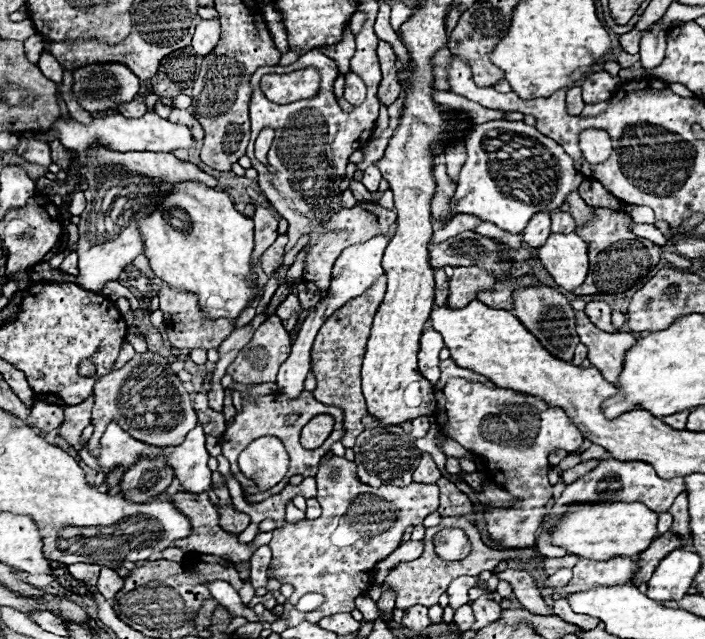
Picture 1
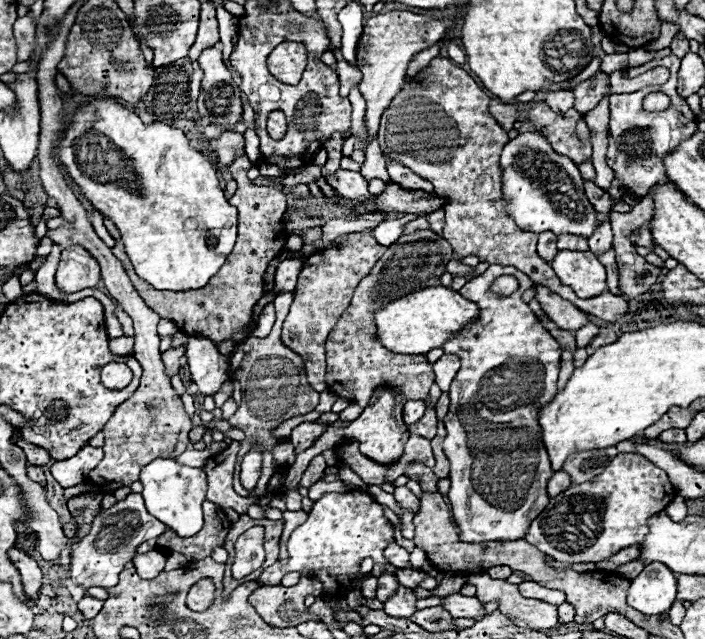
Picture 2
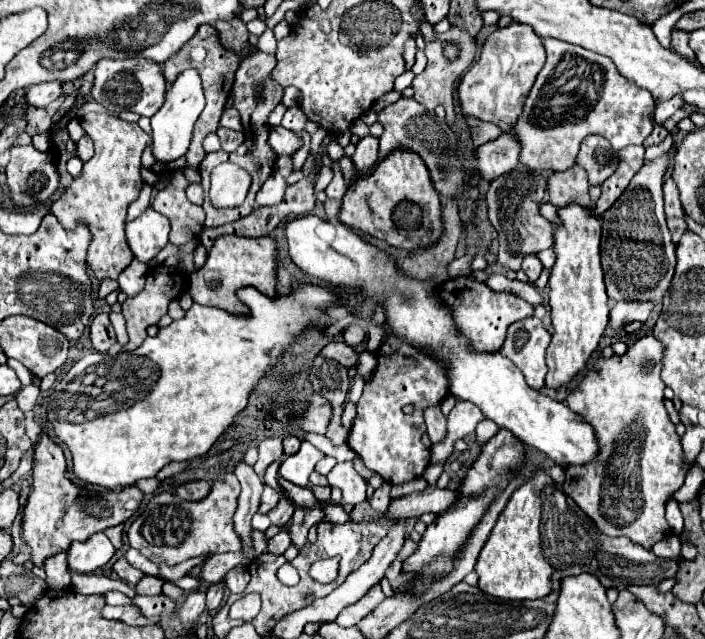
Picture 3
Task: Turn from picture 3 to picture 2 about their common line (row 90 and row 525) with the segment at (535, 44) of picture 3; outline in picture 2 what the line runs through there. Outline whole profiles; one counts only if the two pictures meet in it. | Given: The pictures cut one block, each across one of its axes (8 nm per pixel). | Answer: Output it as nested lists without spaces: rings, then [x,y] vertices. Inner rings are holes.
[[[490,266],[482,276],[472,278],[468,284],[462,286],[460,294],[478,304],[478,318],[470,322],[470,326],[466,326],[462,334],[454,334],[454,338],[448,338],[444,346],[446,354],[458,354],[462,362],[450,386],[450,408],[444,418],[444,454],[450,460],[452,482],[446,496],[450,500],[454,520],[460,528],[462,542],[480,544],[494,540],[520,540],[526,536],[532,520],[548,504],[546,484],[554,472],[542,444],[536,416],[538,410],[556,394],[562,346],[542,328],[528,304],[522,302],[522,294],[528,288],[532,288],[532,280],[512,266]],[[506,274],[514,276],[520,282],[518,290],[510,296],[498,296],[490,292],[494,280]]]

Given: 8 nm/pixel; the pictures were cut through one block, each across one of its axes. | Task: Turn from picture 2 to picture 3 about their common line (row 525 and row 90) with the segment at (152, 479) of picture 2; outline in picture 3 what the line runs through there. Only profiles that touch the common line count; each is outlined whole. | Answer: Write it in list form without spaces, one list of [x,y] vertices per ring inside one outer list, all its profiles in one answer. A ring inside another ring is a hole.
[[[194,68],[184,70],[172,84],[168,84],[164,92],[164,104],[152,116],[152,152],[160,162],[174,162],[186,154],[192,140],[194,124],[202,108],[204,108],[204,92],[202,92],[200,74]]]

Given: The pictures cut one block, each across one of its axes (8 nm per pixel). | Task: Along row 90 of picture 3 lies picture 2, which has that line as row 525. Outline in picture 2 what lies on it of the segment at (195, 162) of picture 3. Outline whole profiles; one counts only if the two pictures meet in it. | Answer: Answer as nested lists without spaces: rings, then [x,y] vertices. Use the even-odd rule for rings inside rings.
[[[204,502],[204,528],[198,534],[190,538],[180,538],[172,530],[166,530],[164,534],[160,534],[156,544],[162,548],[166,546],[166,550],[180,552],[188,560],[202,560],[210,556],[216,546],[224,544],[230,526],[232,524],[228,522],[222,508],[214,506],[212,502]]]

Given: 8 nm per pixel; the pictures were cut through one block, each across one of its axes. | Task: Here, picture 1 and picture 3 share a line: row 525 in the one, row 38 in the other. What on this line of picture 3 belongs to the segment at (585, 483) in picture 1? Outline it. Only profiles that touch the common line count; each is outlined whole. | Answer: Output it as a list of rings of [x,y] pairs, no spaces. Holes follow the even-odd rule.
[[[546,38],[542,42],[544,42],[546,54],[548,54],[548,60],[546,60],[544,68],[540,70],[540,74],[532,86],[532,92],[526,98],[520,120],[512,128],[512,132],[518,136],[518,140],[522,144],[522,152],[520,152],[522,164],[526,164],[532,170],[560,172],[574,164],[582,140],[590,134],[604,136],[612,144],[614,150],[622,150],[630,144],[642,144],[652,134],[652,130],[654,130],[652,114],[654,114],[656,102],[646,88],[640,88],[632,80],[624,78],[618,72],[616,64],[612,64],[612,60],[602,54],[584,50],[582,46],[574,46],[568,42],[556,40],[556,38]]]

